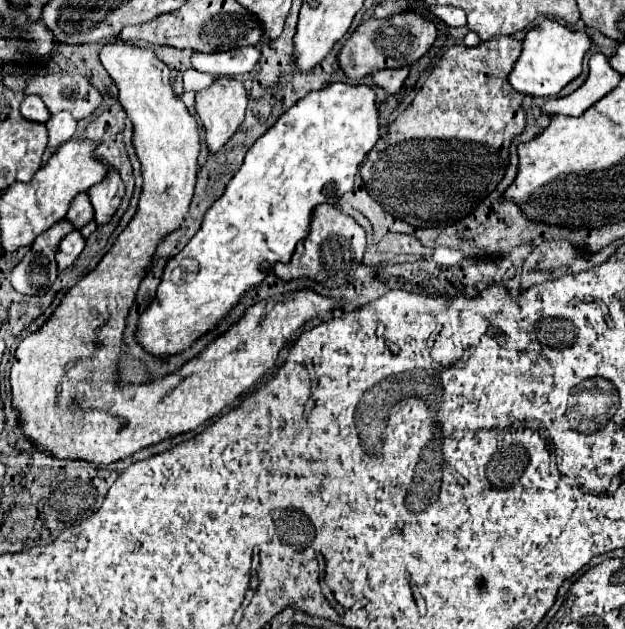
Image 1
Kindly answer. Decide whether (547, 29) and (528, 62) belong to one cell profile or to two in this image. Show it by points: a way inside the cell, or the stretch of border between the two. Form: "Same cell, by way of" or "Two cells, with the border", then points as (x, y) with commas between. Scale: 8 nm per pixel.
Same cell, by way of (538, 55), (527, 58)

